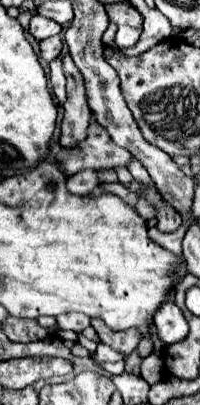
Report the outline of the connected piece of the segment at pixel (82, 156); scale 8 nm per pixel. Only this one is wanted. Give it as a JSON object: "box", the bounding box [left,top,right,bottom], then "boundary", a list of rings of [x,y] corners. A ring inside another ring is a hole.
{"box":[56,114,132,174],"boundary":[[[94,114],[90,116],[88,138],[74,150],[62,148],[60,154],[56,156],[58,168],[66,170],[66,174],[76,174],[86,168],[114,170],[118,166],[128,166],[130,160],[132,160],[130,152],[112,142],[110,134],[106,134],[106,130],[102,130],[102,126],[94,122]]]}

